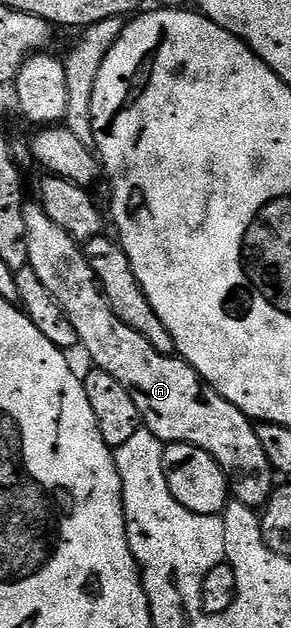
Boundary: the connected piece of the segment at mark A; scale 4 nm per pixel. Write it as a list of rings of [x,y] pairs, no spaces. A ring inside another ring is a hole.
[[[39,201],[25,202],[24,220],[28,266],[34,269],[34,273],[38,273],[38,281],[46,285],[50,297],[54,297],[54,301],[62,305],[62,313],[70,317],[70,325],[74,325],[74,330],[80,338],[79,346],[84,347],[85,353],[92,358],[91,366],[122,381],[126,393],[130,393],[130,397],[134,397],[134,405],[138,405],[141,424],[150,433],[154,433],[154,437],[158,437],[161,443],[189,443],[210,453],[210,457],[218,461],[224,476],[228,478],[231,498],[253,509],[263,508],[272,495],[274,472],[266,452],[262,450],[262,444],[258,441],[253,420],[243,415],[234,405],[230,405],[230,401],[226,401],[226,397],[219,395],[209,383],[206,383],[186,360],[176,355],[158,353],[158,349],[154,349],[154,345],[150,345],[150,341],[142,337],[142,333],[134,333],[130,325],[118,321],[114,309],[110,309],[104,292],[100,289],[100,282],[96,279],[94,269],[90,269],[90,261],[86,261],[83,246],[77,243],[76,238],[70,233],[66,233],[62,225],[54,225],[54,221],[50,221],[50,216],[46,209],[42,209]]]

